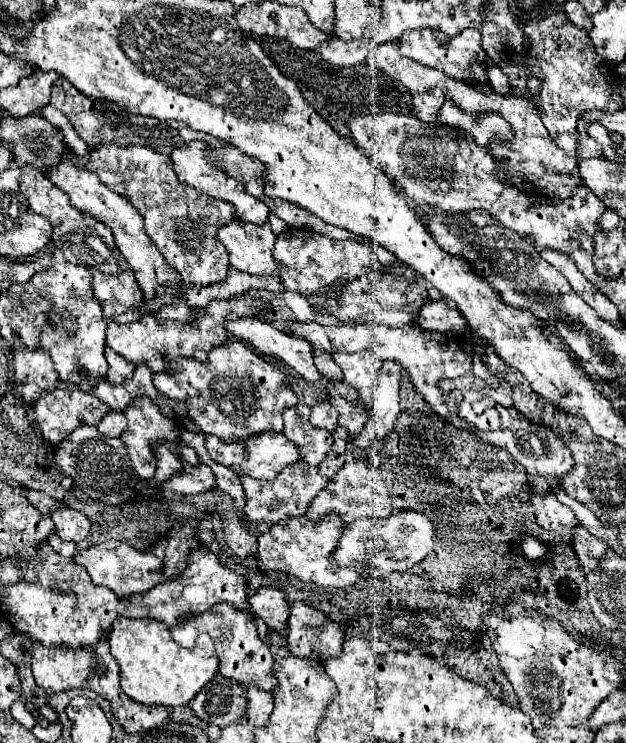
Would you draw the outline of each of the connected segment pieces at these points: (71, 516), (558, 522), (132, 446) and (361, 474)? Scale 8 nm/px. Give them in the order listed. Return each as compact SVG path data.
M58 507L50 517L56 523L56 531L60 539L72 541L72 543L80 543L82 539L86 539L92 527L90 519L84 513L76 509L68 509L68 507Z
M532 487L530 489L530 501L532 501L532 507L534 507L534 513L536 513L540 527L544 527L544 529L557 535L562 535L562 537L573 538L573 531L578 525L578 521L576 521L572 509L562 505L554 497L554 493L540 495Z
M136 397L122 413L124 413L126 419L128 419L128 427L126 427L124 435L122 435L122 439L124 439L124 445L126 445L128 455L130 455L130 459L132 459L132 467L138 469L138 475L148 475L148 477L154 475L156 465L154 465L154 455L152 455L152 445L150 445L150 443L152 443L152 441L162 441L162 439L174 441L174 443L178 445L178 451L180 451L180 457L182 457L184 463L198 465L196 451L194 451L192 447L186 447L186 445L182 443L180 431L178 431L176 423L174 423L172 419L164 417L164 415L160 413L160 409L152 403L152 399L148 399L148 397Z
M350 459L344 463L342 471L328 483L324 491L312 501L308 509L308 519L320 519L320 515L328 511L338 511L338 515L344 519L344 523L352 523L360 517L378 517L386 519L392 513L392 503L396 503L396 487L390 485L388 479L380 477L380 465L372 465L364 459Z

